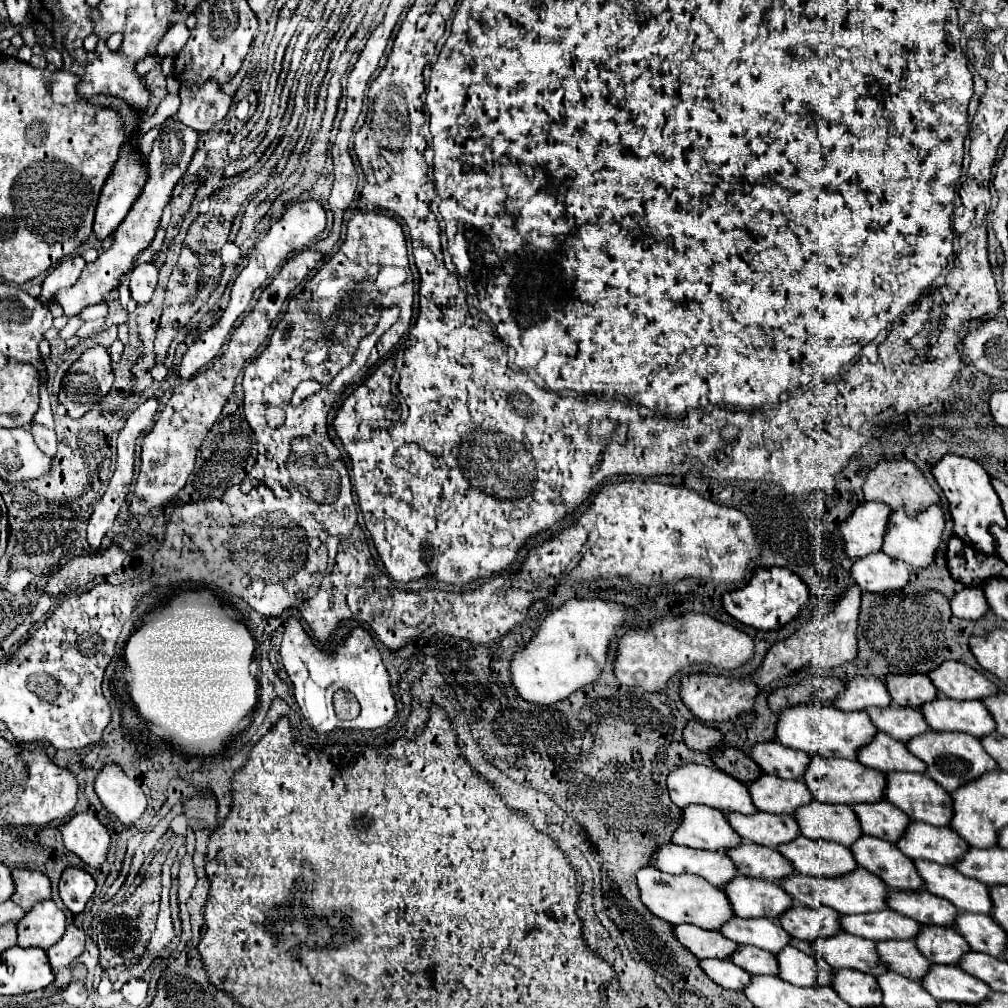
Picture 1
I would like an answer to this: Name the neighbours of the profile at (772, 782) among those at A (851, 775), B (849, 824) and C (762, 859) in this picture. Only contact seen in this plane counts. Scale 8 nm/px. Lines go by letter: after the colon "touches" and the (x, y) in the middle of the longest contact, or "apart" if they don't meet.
A: touches (809, 789)
B: touches (803, 805)
C: apart

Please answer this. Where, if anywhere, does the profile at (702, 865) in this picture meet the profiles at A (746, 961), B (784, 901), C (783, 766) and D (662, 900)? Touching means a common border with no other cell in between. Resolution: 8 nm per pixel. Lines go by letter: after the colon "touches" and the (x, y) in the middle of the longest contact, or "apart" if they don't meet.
A: apart
B: touches (730, 881)
C: apart
D: touches (686, 873)

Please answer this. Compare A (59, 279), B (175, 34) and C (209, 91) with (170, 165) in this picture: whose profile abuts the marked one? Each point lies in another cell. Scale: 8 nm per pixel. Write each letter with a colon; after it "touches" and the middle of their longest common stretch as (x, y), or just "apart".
A: touches (70, 285)
B: apart
C: touches (185, 124)

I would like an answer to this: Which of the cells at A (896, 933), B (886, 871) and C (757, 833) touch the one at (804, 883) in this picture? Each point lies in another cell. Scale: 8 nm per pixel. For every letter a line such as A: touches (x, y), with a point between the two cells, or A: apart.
A: touches (864, 913)
B: touches (876, 875)
C: apart

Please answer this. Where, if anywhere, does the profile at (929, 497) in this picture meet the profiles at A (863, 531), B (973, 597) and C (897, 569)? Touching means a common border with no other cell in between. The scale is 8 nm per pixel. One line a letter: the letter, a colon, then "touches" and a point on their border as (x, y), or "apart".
A: touches (880, 501)
B: apart
C: apart

